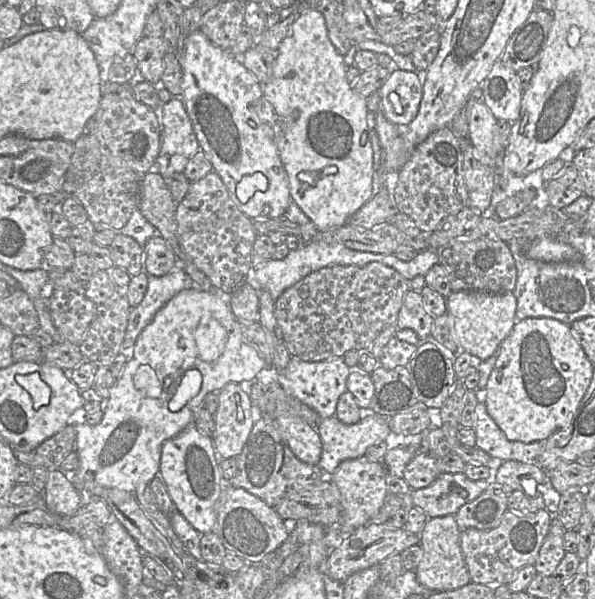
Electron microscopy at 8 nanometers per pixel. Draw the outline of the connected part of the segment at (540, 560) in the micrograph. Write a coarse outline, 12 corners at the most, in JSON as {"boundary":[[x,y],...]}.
{"boundary":[[552,517],[534,564],[537,573],[553,576],[566,553],[566,529]]}

